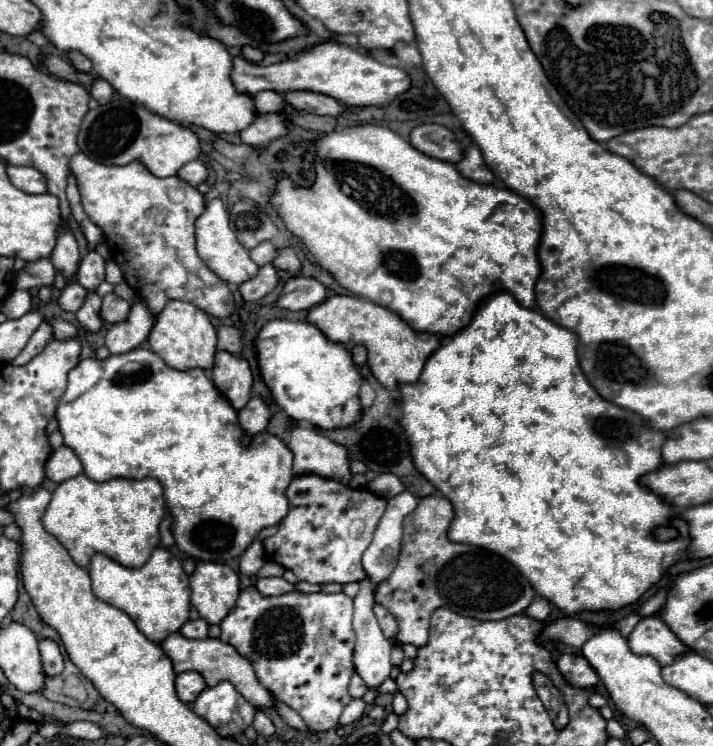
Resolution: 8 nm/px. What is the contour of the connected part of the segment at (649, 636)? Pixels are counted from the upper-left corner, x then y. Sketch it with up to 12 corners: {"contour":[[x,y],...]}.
{"contour":[[659,617],[629,635],[637,655],[671,665],[689,647]]}

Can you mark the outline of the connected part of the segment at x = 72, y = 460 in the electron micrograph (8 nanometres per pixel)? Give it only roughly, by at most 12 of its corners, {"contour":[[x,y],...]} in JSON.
{"contour":[[71,447],[55,449],[45,473],[55,483],[83,473]]}

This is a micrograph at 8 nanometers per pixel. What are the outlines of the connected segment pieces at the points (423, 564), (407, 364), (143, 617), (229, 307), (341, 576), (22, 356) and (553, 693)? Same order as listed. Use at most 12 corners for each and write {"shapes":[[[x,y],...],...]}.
{"shapes":[[[429,495],[403,523],[375,601],[399,645],[423,647],[439,607],[481,621],[523,613],[531,583],[503,557],[449,541]],[[333,295],[307,317],[351,337],[389,391],[415,383],[443,337],[377,303]],[[157,547],[139,569],[91,557],[93,593],[153,643],[189,621],[189,579]],[[71,159],[85,213],[147,309],[229,317],[199,259],[205,195],[139,161]],[[295,475],[263,541],[299,581],[363,581],[387,507],[367,489]],[[47,319],[27,341],[25,349],[11,361],[25,365],[53,339]],[[543,673],[533,685],[555,727],[569,721],[559,689]]]}

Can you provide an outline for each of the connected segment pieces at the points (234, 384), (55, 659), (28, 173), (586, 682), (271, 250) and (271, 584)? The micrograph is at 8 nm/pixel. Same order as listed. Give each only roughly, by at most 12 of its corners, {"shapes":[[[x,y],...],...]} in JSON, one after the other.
{"shapes":[[[219,351],[211,375],[237,411],[251,399],[247,359]],[[41,639],[41,661],[49,677],[63,671],[63,655],[51,639]],[[7,167],[11,183],[25,193],[45,193],[47,181],[35,167]],[[561,655],[557,667],[575,687],[599,683],[583,655]],[[273,241],[261,243],[249,255],[257,265],[275,259],[279,247]],[[283,577],[259,579],[255,587],[263,595],[283,595],[295,585]]]}

